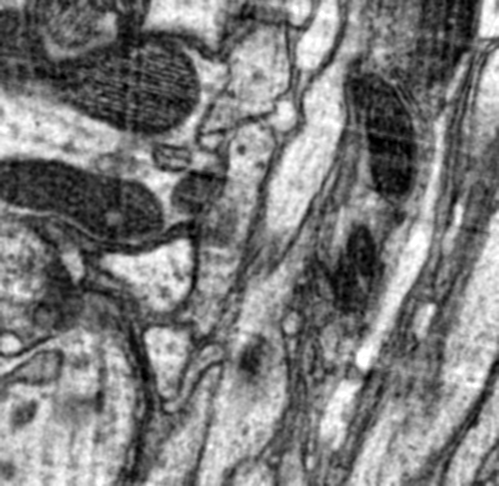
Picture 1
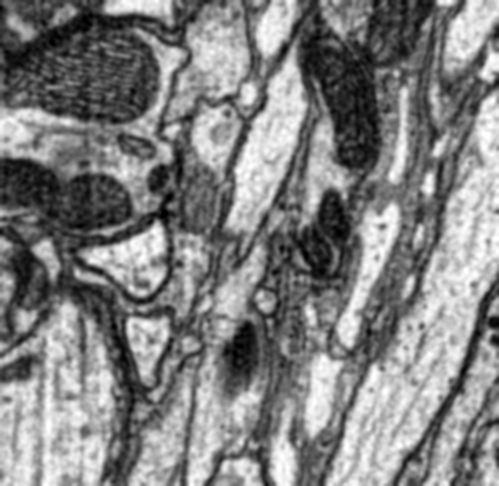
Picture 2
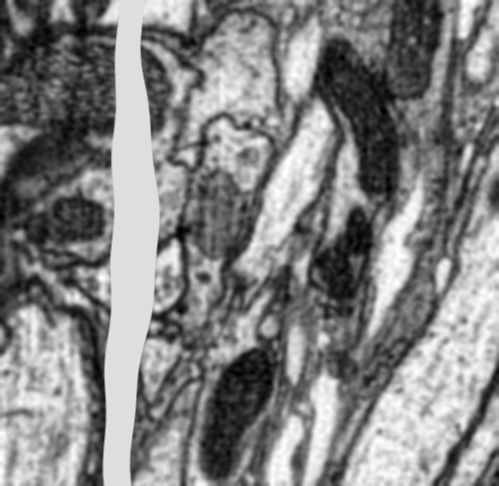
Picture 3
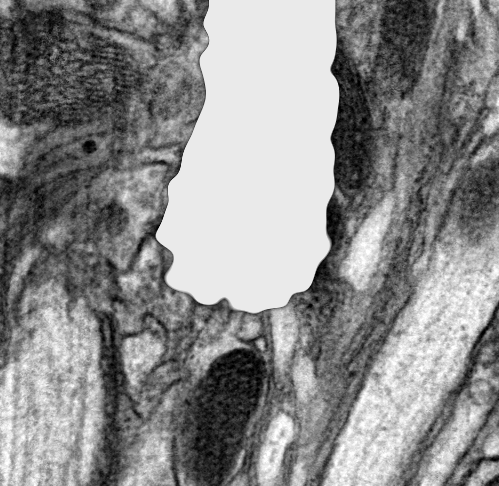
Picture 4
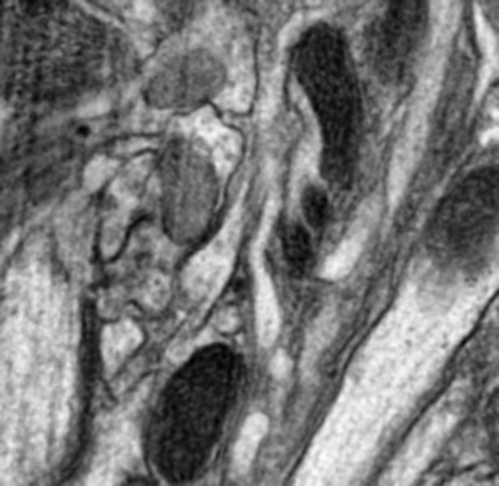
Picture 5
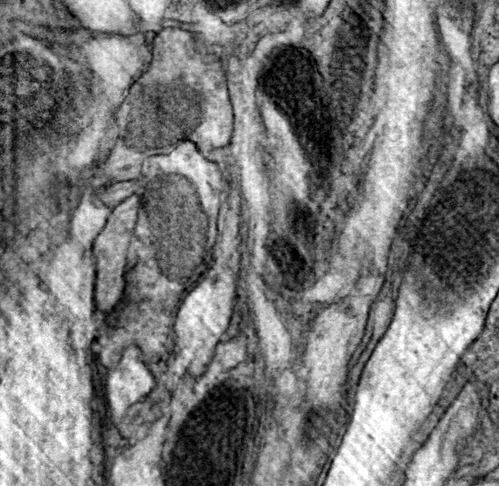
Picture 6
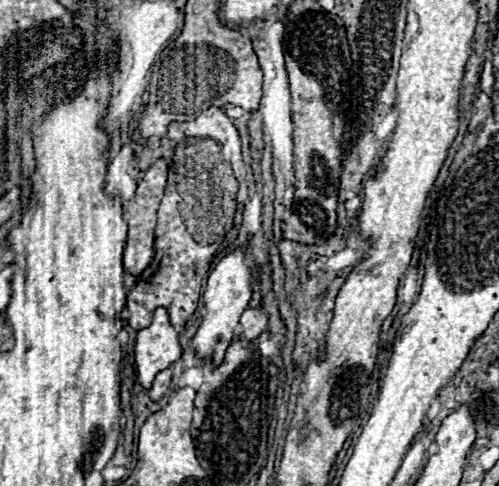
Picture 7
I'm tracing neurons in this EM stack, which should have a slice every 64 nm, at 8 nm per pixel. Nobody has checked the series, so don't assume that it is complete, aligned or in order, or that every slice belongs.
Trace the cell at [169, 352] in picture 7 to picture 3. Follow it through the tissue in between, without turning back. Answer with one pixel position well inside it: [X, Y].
[158, 356]

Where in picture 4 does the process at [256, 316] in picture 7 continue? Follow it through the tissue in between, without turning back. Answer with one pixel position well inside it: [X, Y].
[252, 323]

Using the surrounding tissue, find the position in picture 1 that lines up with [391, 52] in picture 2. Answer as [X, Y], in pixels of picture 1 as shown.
[429, 80]

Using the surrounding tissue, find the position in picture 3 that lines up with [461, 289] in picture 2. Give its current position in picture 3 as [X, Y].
[486, 323]

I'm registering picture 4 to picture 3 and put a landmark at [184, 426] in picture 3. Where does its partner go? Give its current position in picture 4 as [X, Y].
[175, 426]

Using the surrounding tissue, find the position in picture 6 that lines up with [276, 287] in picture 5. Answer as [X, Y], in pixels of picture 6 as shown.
[279, 315]

